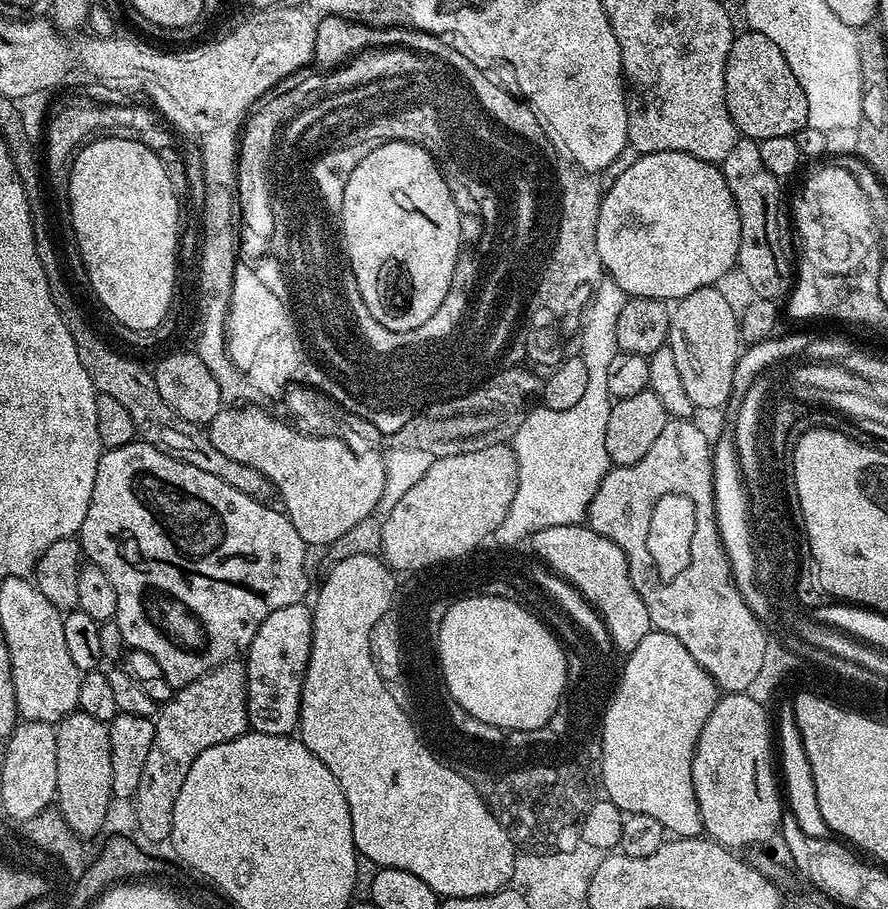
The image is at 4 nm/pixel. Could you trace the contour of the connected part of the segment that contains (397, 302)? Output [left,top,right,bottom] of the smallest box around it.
[341,139,462,332]

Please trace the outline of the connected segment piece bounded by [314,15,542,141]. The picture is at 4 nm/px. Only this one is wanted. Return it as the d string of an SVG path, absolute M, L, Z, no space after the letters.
M321 15L319 19L315 21L315 63L317 65L320 63L320 66L331 70L333 68L339 68L341 64L344 64L348 60L353 60L356 56L361 56L364 52L392 48L405 48L405 50L410 54L433 56L434 58L440 59L442 62L448 64L454 71L470 72L473 83L476 86L476 93L480 94L477 99L483 101L484 104L487 105L487 108L492 110L492 113L495 113L496 116L500 117L500 120L502 120L504 124L508 124L508 127L523 131L525 136L531 136L531 138L539 141L542 140L542 137L540 137L539 125L536 124L539 116L532 119L532 115L536 113L534 109L523 99L517 98L515 95L512 97L506 89L499 88L494 81L487 80L487 78L483 76L481 69L477 67L477 65L473 63L473 61L469 59L469 57L465 55L465 53L461 51L455 43L452 45L447 44L447 42L444 41L447 39L445 39L443 35L435 32L423 32L420 29L411 26L399 26L400 28L392 28L396 26L384 26L388 28L379 28L376 24L364 23L368 22L365 22L360 18Z

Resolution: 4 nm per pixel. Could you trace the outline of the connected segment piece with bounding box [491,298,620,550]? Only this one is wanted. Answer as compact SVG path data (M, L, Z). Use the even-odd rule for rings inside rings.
M604 298L589 313L581 315L580 334L578 334L578 344L588 344L594 348L594 380L590 378L590 400L579 402L580 406L568 414L568 410L550 410L543 406L537 407L538 410L529 411L524 417L522 426L511 438L510 447L516 456L517 478L516 493L513 502L510 504L509 512L505 520L496 530L491 539L501 545L501 549L512 548L515 544L527 541L538 530L546 530L546 526L570 526L571 524L581 523L588 515L588 507L602 482L602 478L608 472L610 461L606 454L606 422L610 420L610 410L613 401L607 390L606 372L612 359L618 353L616 339L614 338L614 326L618 326L618 314L620 304L611 304L608 298Z

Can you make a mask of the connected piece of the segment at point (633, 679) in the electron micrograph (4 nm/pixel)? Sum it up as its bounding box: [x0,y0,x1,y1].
[598,630,718,837]

